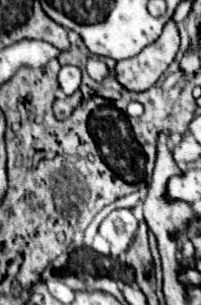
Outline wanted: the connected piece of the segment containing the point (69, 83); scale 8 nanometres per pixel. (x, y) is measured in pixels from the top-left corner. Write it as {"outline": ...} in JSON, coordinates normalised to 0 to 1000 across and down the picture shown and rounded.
{"outline":[[[373,213],[303,220],[303,233],[294,233],[294,279],[303,279],[303,292],[333,311],[373,305],[393,292],[393,279],[403,279],[403,233],[393,233],[393,220],[373,220]]]}

